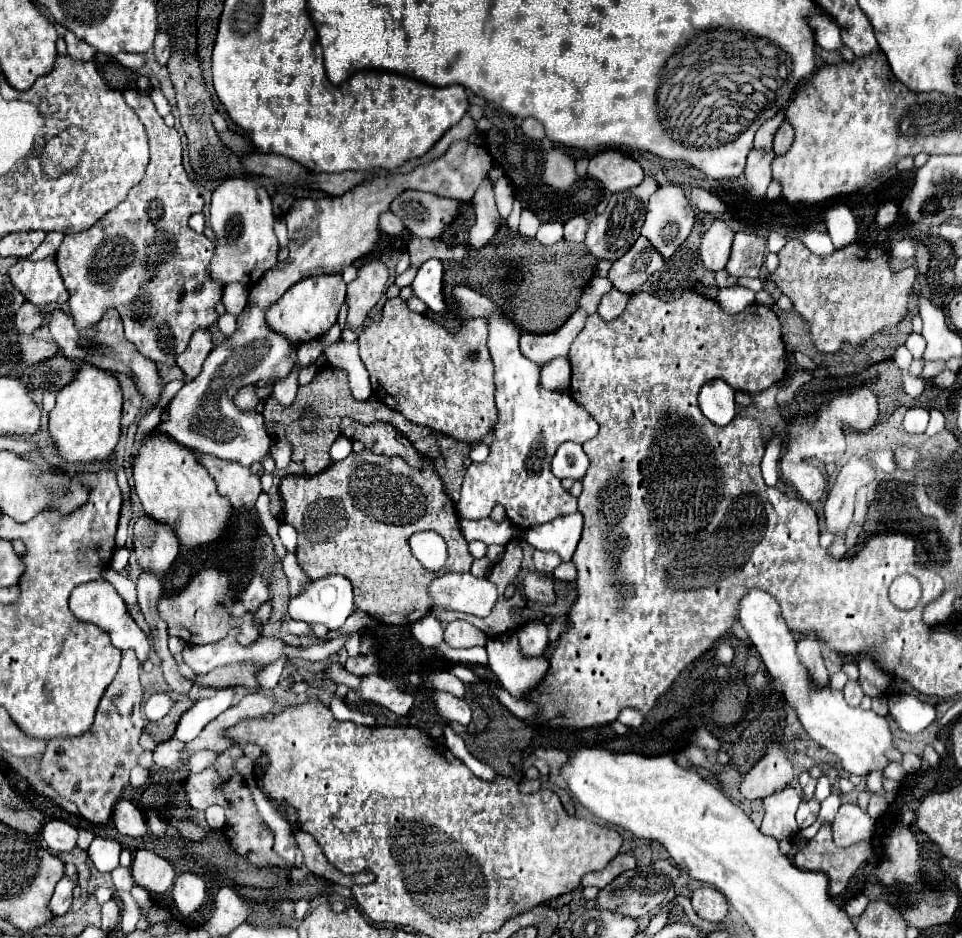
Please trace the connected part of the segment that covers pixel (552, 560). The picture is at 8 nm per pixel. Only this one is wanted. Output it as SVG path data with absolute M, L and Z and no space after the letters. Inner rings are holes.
M540 550L534 552L536 572L540 572L540 574L544 574L544 576L550 576L550 578L552 578L552 572L554 572L554 568L556 568L560 562L562 562L562 560L560 560L558 554L554 554L554 552L540 552Z

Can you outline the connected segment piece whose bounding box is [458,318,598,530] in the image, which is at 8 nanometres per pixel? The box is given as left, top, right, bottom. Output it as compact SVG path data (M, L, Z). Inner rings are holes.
M488 318L488 326L498 420L492 428L488 458L484 462L472 462L464 476L458 508L466 518L480 520L488 518L494 506L504 506L508 520L514 526L528 530L532 526L550 522L552 518L576 512L578 500L562 488L556 476L552 476L550 462L562 442L586 442L586 434L598 434L598 424L568 394L544 390L538 384L540 366L520 354L520 332L514 324L508 324L500 318Z

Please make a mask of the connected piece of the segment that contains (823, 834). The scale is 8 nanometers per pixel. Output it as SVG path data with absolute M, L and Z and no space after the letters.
M822 824L818 834L794 856L794 864L802 870L824 872L828 880L830 896L838 896L846 886L858 866L866 860L870 848L866 844L836 848L832 840L830 824Z

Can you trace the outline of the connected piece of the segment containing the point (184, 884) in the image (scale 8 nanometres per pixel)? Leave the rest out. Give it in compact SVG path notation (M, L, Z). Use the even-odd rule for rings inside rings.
M182 872L174 878L174 886L172 886L172 898L176 908L188 916L196 910L200 910L200 906L206 902L206 882L198 876L188 876L188 872Z

